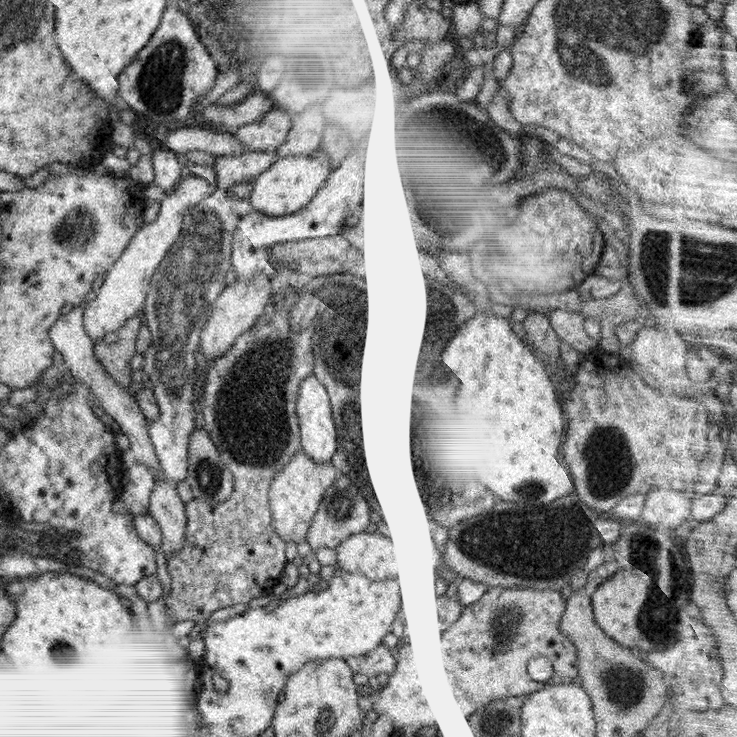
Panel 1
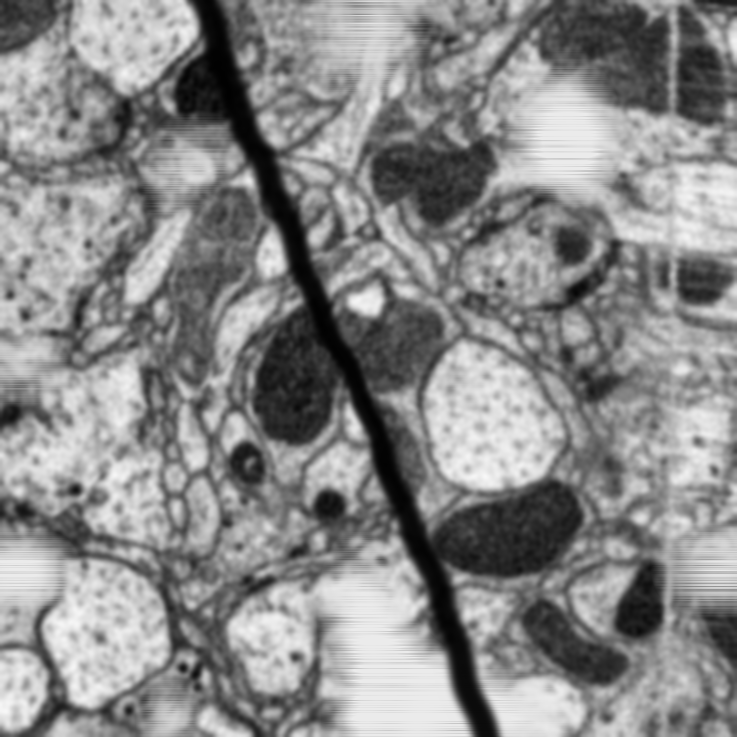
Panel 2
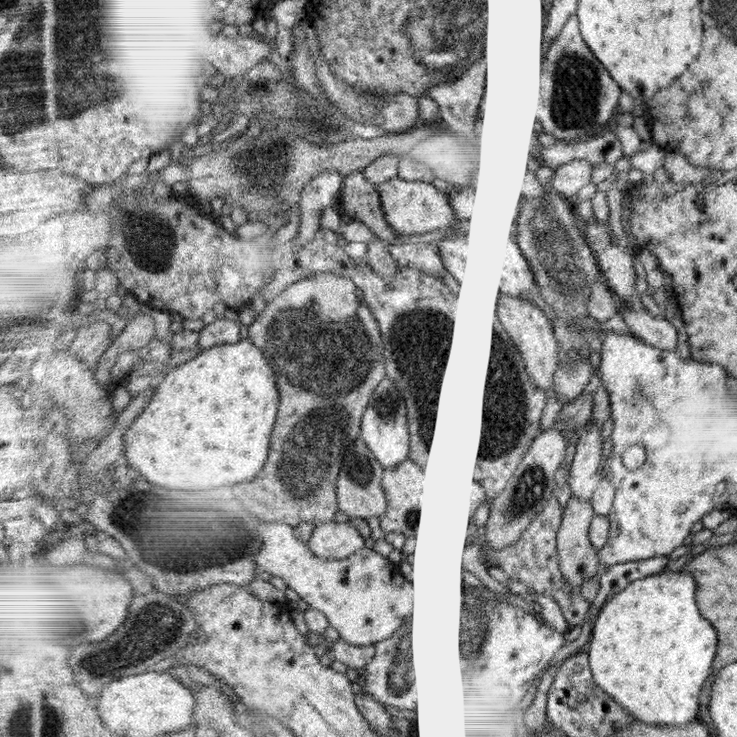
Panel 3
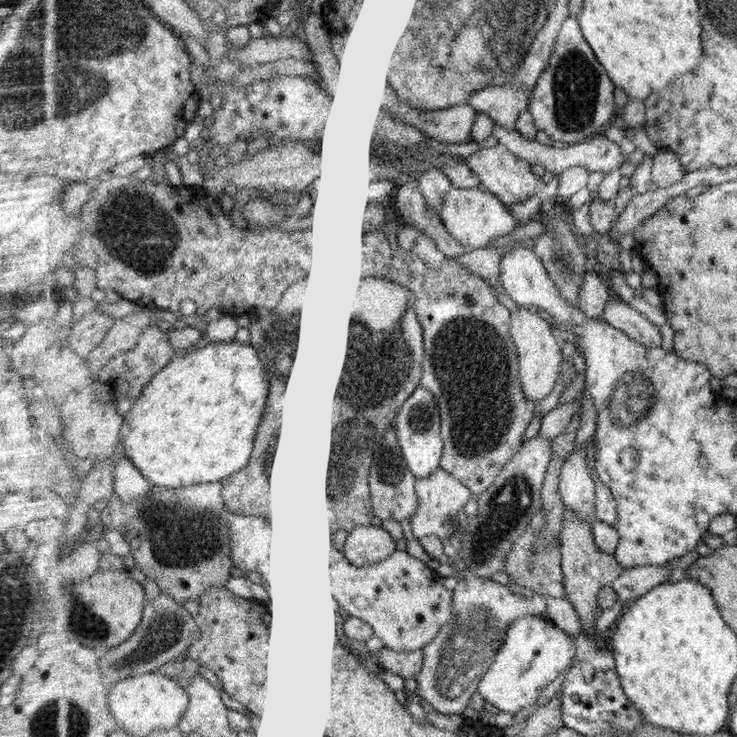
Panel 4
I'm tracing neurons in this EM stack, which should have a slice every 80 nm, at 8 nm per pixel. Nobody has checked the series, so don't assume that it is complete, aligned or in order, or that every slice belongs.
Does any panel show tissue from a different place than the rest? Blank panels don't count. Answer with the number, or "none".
none

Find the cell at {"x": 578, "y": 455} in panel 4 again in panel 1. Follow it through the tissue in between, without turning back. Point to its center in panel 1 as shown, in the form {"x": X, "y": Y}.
{"x": 68, "y": 337}

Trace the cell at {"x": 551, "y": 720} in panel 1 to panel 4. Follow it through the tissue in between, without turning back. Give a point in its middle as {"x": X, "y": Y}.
{"x": 151, "y": 701}

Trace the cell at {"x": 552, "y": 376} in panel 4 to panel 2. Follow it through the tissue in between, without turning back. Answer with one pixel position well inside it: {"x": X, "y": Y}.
{"x": 246, "y": 314}

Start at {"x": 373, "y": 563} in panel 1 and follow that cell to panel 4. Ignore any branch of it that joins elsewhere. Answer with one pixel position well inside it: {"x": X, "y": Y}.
{"x": 364, "y": 545}

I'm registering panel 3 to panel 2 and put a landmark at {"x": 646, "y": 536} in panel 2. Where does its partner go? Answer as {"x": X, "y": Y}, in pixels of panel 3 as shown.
{"x": 48, "y": 537}

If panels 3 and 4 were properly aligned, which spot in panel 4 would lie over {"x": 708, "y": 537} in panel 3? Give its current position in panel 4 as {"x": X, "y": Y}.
{"x": 723, "y": 540}

